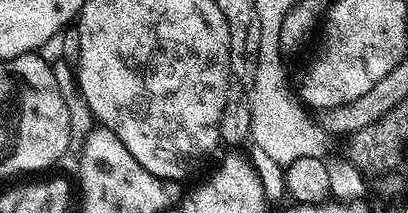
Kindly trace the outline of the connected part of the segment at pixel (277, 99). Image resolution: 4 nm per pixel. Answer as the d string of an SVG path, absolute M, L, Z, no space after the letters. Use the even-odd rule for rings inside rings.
M285 60L281 61L256 61L256 72L253 76L253 83L250 84L250 95L249 95L249 106L252 107L251 110L251 122L252 127L250 128L251 142L253 146L257 149L267 152L272 159L276 157L295 157L299 159L301 157L316 157L324 159L327 154L328 143L330 143L330 137L327 133L325 126L318 120L318 122L312 117L314 116L302 103L298 100L297 96L293 93L293 90L288 87L288 79L286 77L286 63Z

